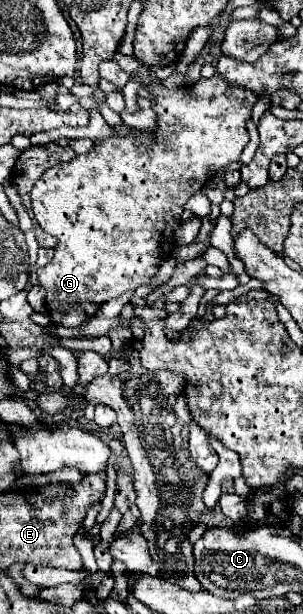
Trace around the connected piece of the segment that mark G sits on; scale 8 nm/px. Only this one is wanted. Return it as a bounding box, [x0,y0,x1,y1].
[30,73,258,327]

